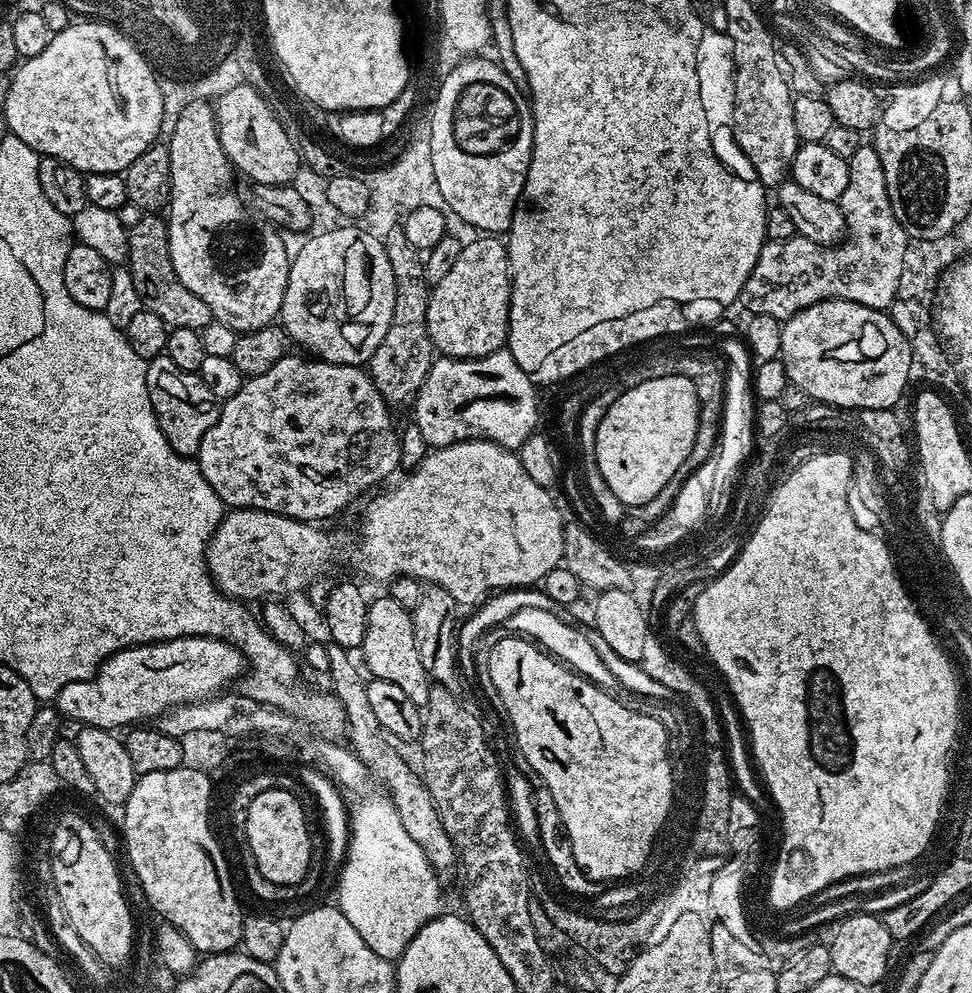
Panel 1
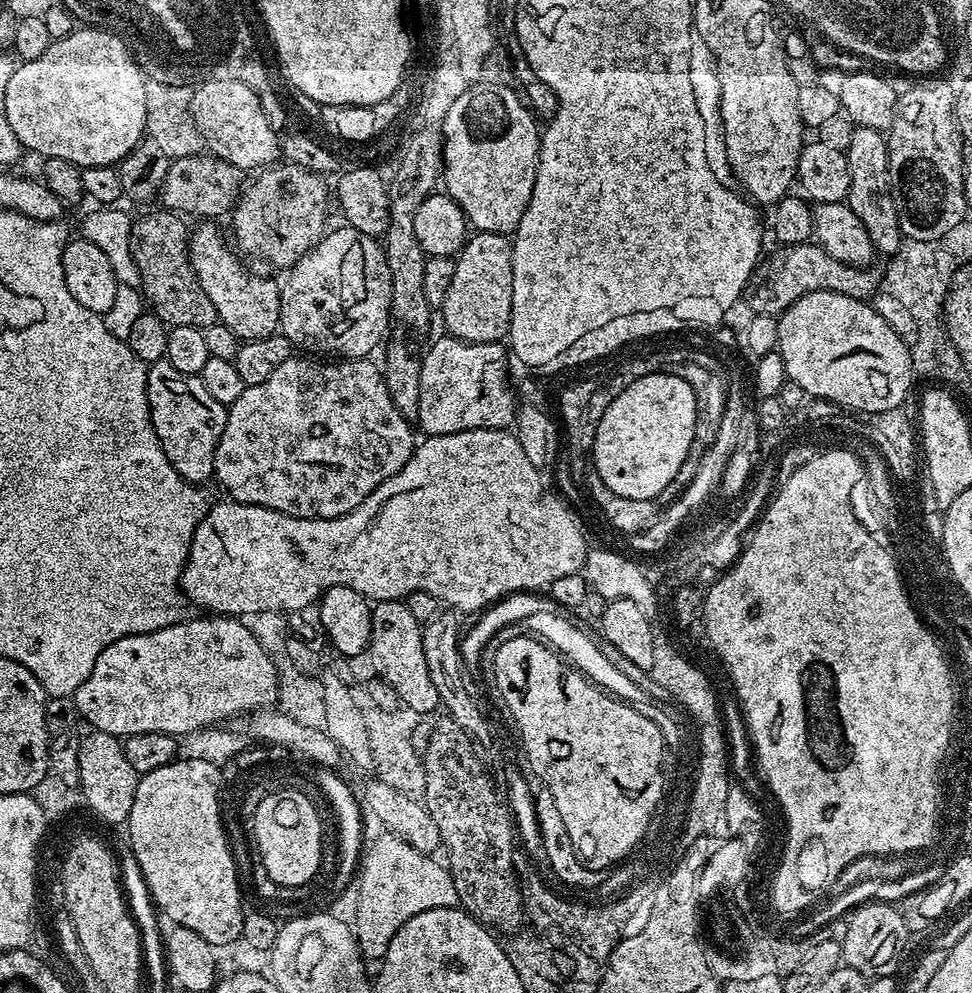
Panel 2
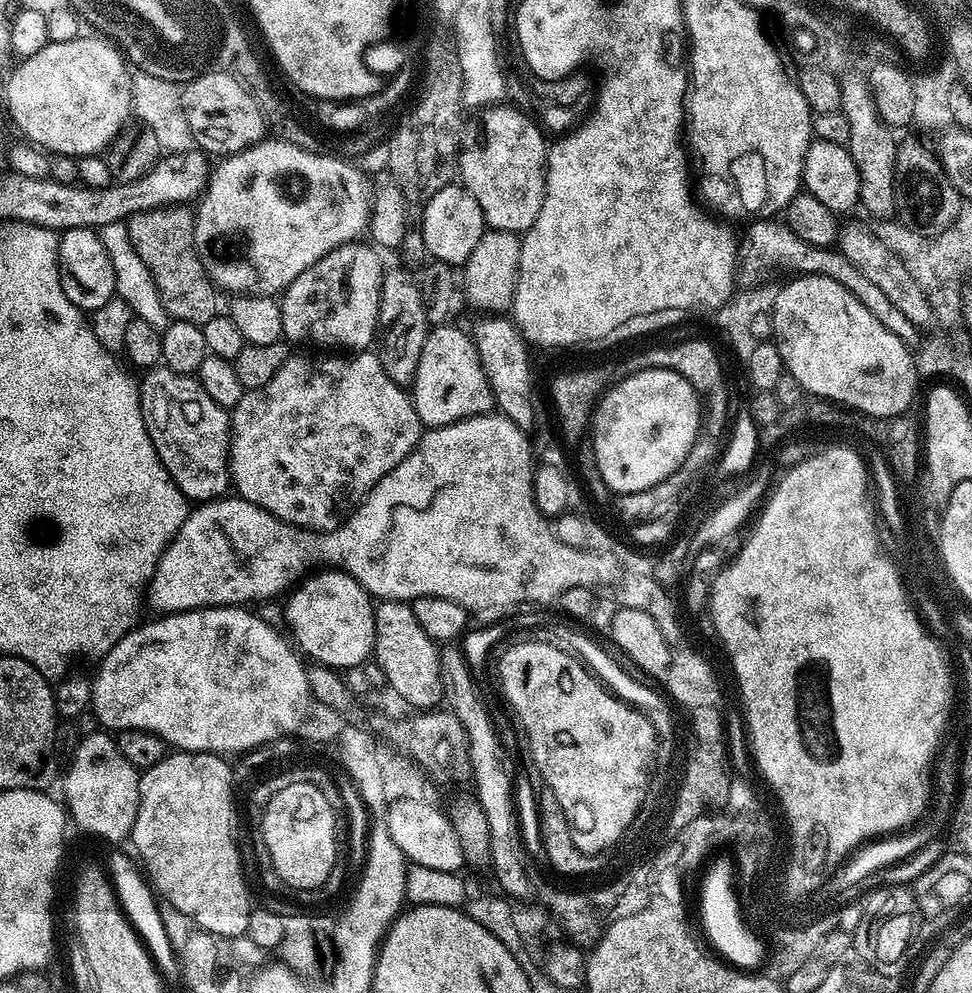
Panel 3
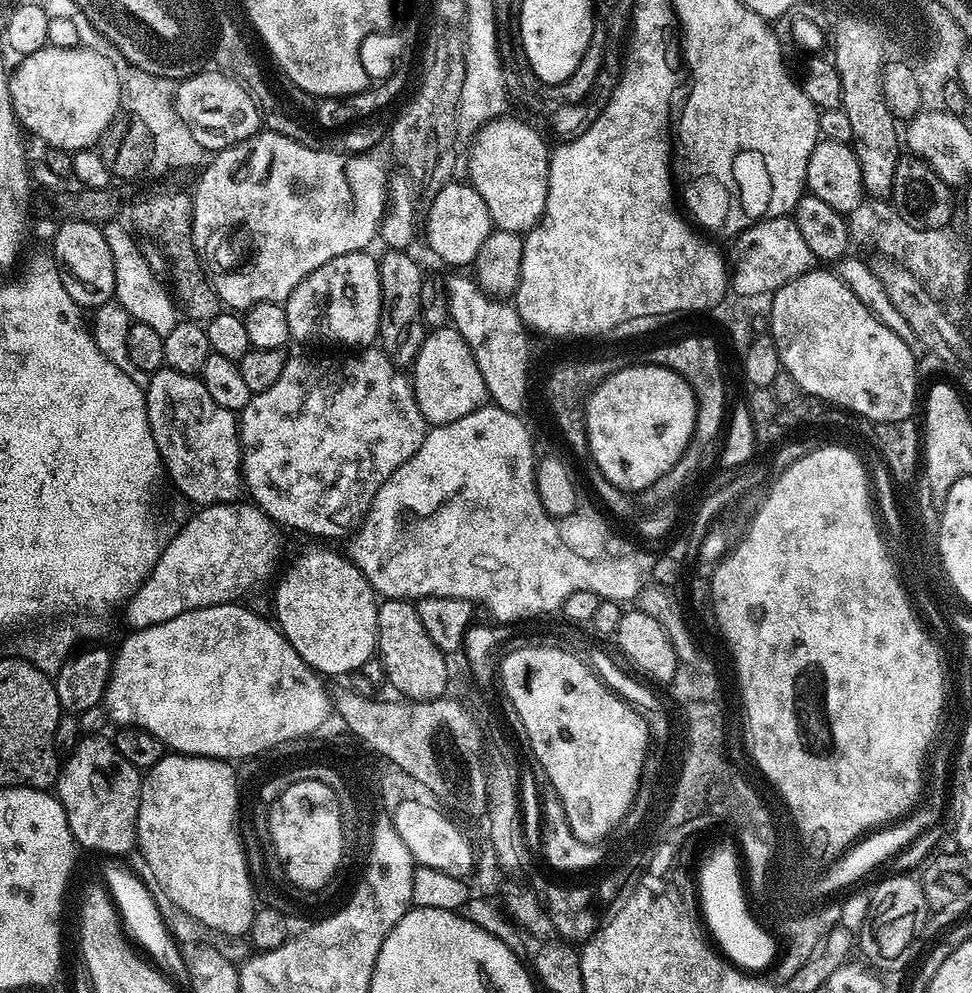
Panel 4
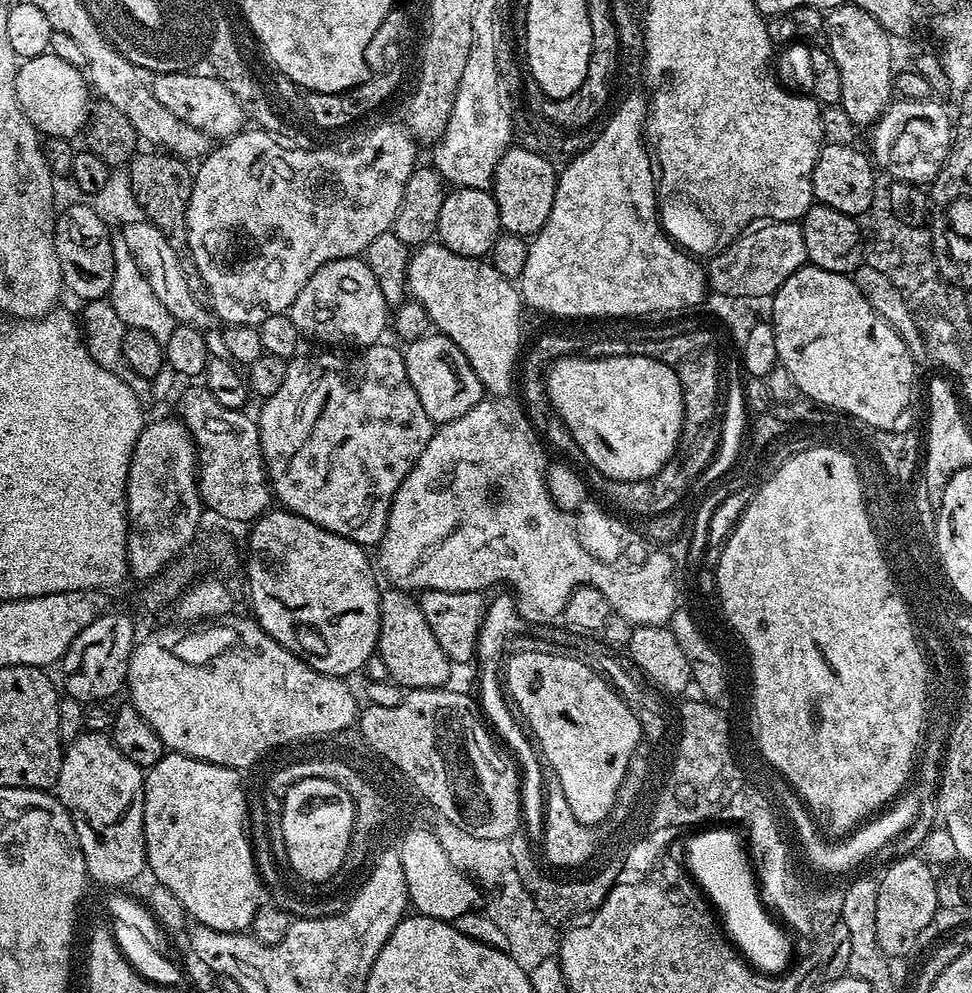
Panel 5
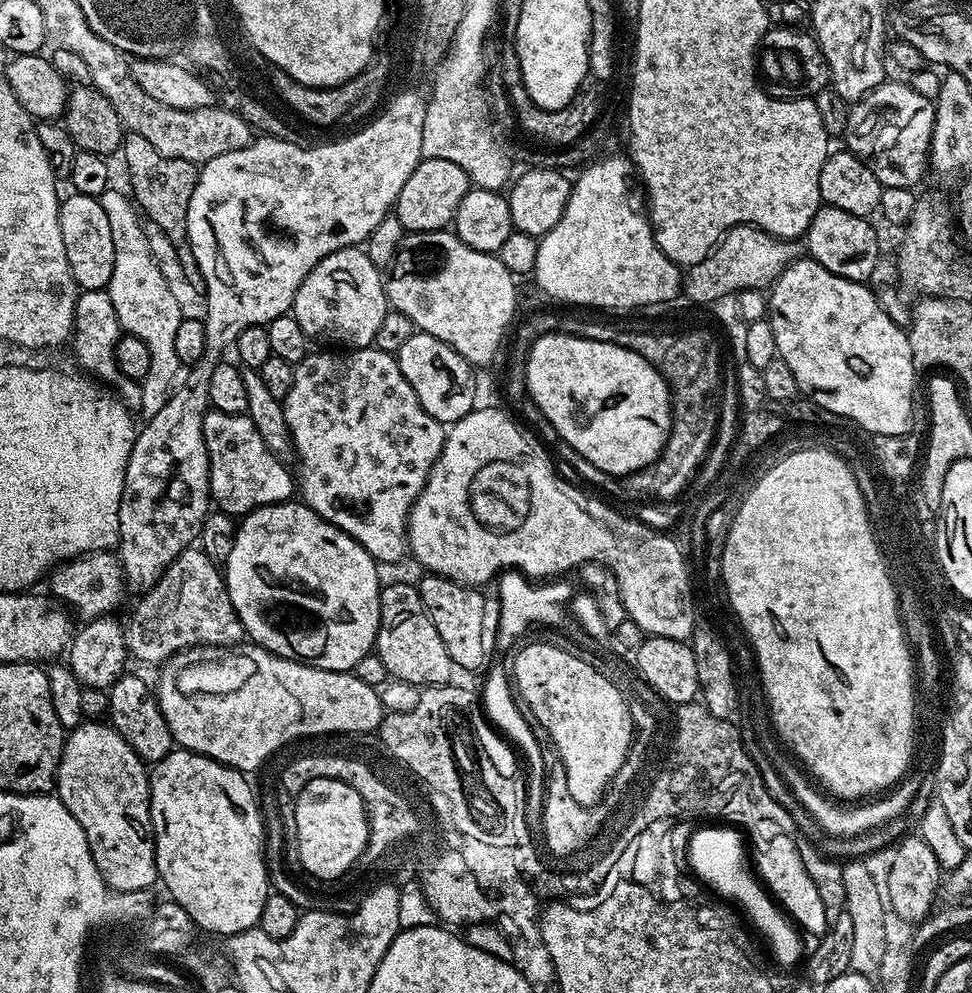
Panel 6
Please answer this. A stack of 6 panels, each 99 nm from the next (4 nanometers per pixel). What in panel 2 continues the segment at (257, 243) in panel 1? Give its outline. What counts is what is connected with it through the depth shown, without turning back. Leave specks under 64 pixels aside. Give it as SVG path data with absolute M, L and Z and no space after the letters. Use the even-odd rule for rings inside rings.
M215 223L197 224L200 225L191 229L188 238L188 257L200 288L206 298L214 302L217 321L230 326L230 330L234 330L234 334L242 342L277 335L280 327L281 285L264 276L251 276L239 264L241 261L234 255L226 236L224 241L223 234L212 225Z

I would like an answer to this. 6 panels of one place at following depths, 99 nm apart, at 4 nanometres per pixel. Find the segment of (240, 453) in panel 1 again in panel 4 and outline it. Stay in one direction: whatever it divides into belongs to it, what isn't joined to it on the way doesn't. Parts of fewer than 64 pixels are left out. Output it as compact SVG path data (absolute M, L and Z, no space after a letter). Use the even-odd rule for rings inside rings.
M369 346L355 354L344 354L339 360L336 356L320 356L311 360L308 356L289 355L286 366L282 366L282 374L270 390L255 393L252 401L239 413L240 450L242 453L242 471L244 473L244 487L251 503L262 509L273 524L281 529L293 528L296 532L305 532L308 536L344 536L347 537L353 530L359 529L360 521L370 510L374 502L374 494L422 446L424 436L428 433L429 425L426 423L422 410L416 405L416 395L412 392L411 379L396 364L392 357L376 346Z

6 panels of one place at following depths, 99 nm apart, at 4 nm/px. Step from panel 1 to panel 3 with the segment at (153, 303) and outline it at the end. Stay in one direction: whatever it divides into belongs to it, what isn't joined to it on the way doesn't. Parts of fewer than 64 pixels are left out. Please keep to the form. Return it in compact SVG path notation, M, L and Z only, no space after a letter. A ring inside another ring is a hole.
M169 206L146 210L128 217L126 221L130 230L130 242L134 242L134 250L138 250L138 258L146 262L146 270L150 270L150 278L154 278L154 286L158 290L158 298L162 298L162 306L172 320L181 320L203 326L218 314L216 295L218 289L208 277L204 263L196 249L196 217L188 206Z

